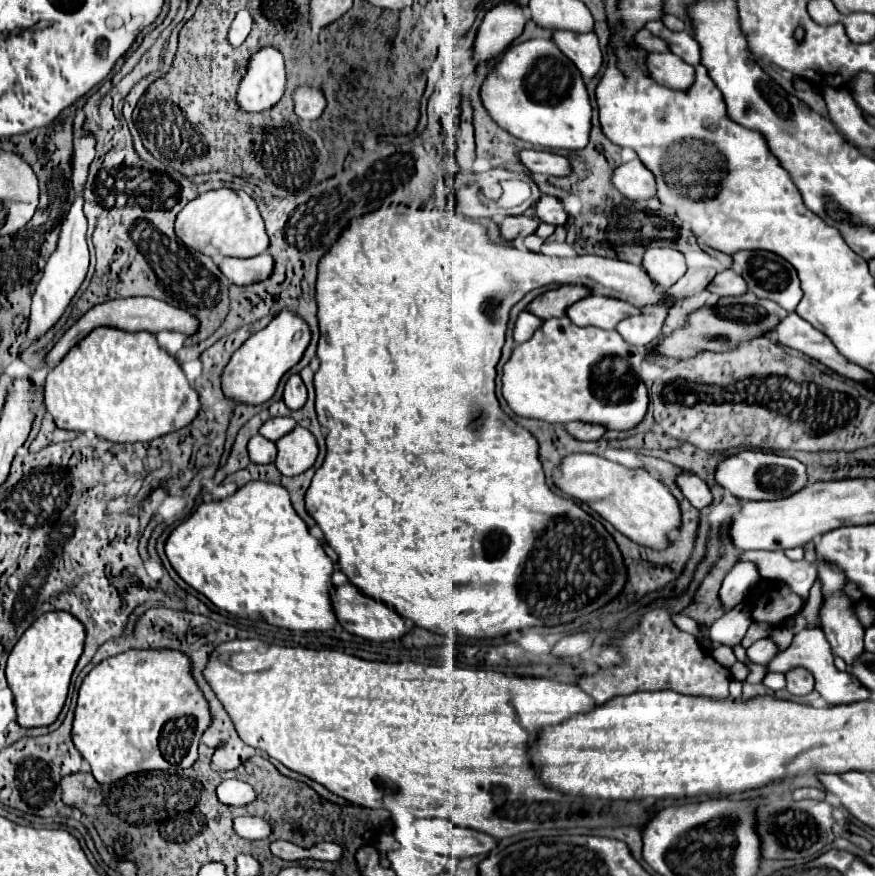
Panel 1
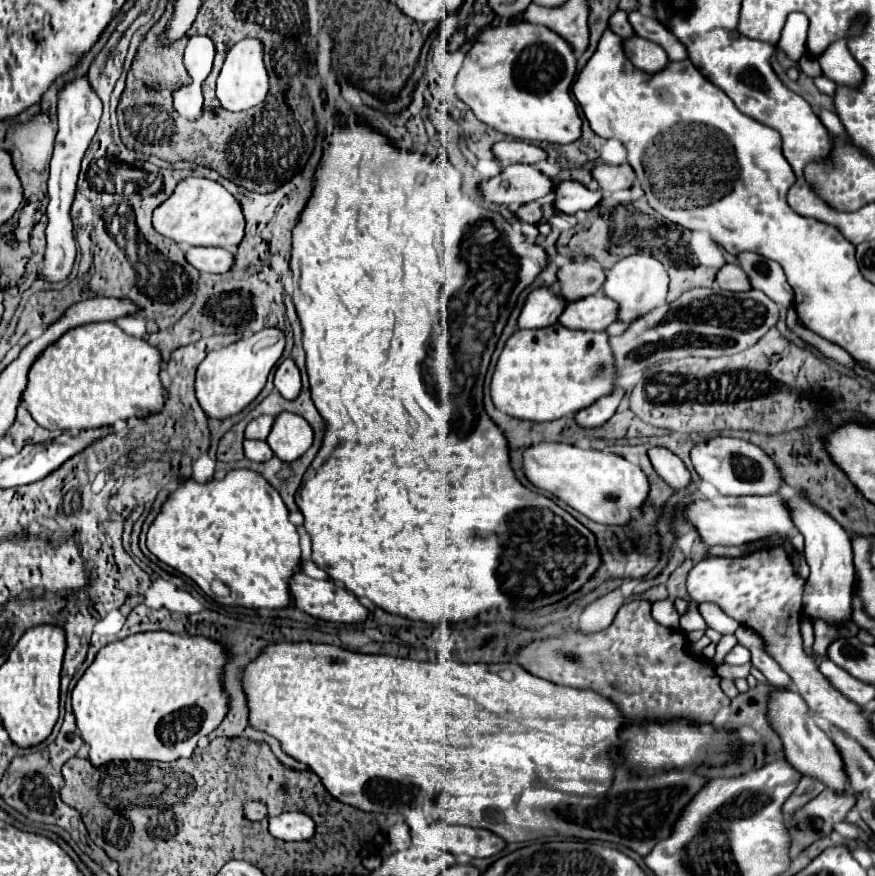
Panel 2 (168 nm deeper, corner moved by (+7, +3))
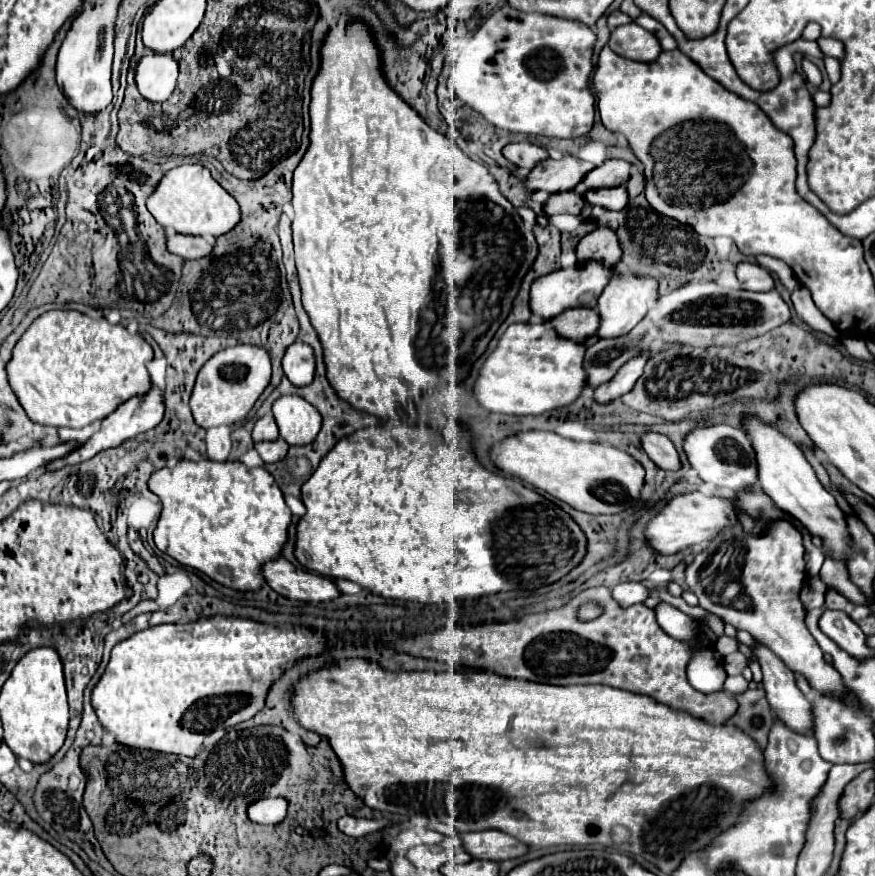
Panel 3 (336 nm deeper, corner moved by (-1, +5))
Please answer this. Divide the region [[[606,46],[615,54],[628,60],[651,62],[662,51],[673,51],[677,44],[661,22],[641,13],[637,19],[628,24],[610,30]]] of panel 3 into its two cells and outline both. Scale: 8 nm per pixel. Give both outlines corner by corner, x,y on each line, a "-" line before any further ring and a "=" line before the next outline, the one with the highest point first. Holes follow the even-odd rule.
641,13
637,19
634,19
634,22
656,36
662,51
673,51
677,49
673,35
667,31
667,28
665,28
661,22
655,20
655,18
649,16
649,14
=
634,20
610,30
606,46
628,60
651,62
661,55
662,48
652,32
638,26

